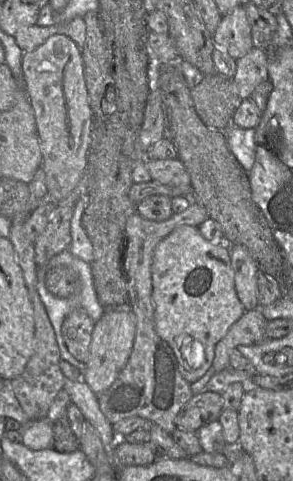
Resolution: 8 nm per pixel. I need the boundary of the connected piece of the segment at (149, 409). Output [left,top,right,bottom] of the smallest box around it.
[97,201,208,434]

